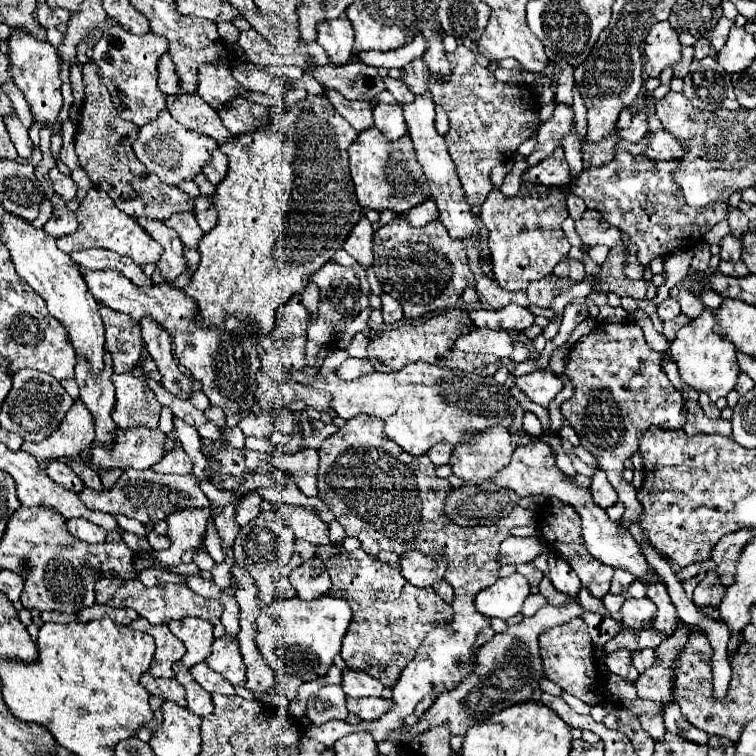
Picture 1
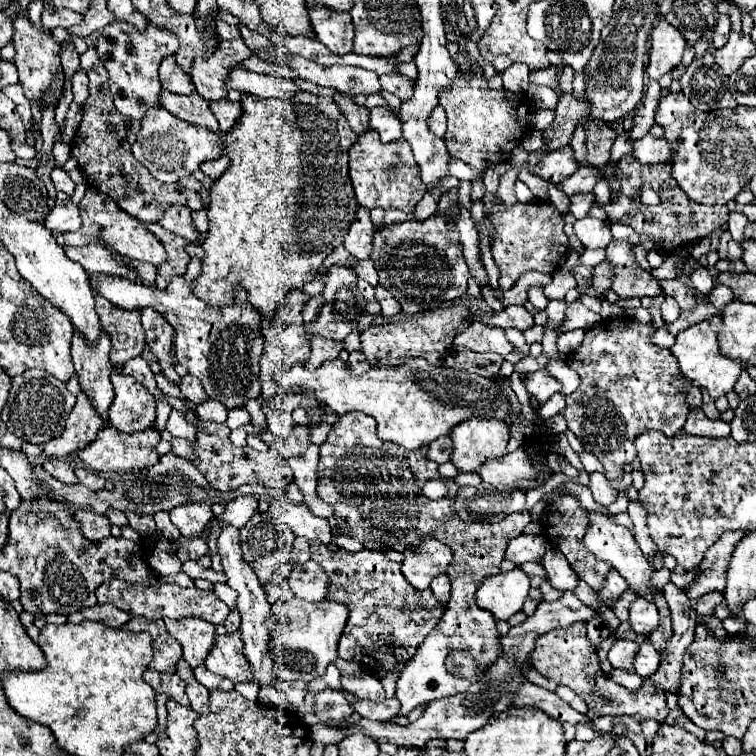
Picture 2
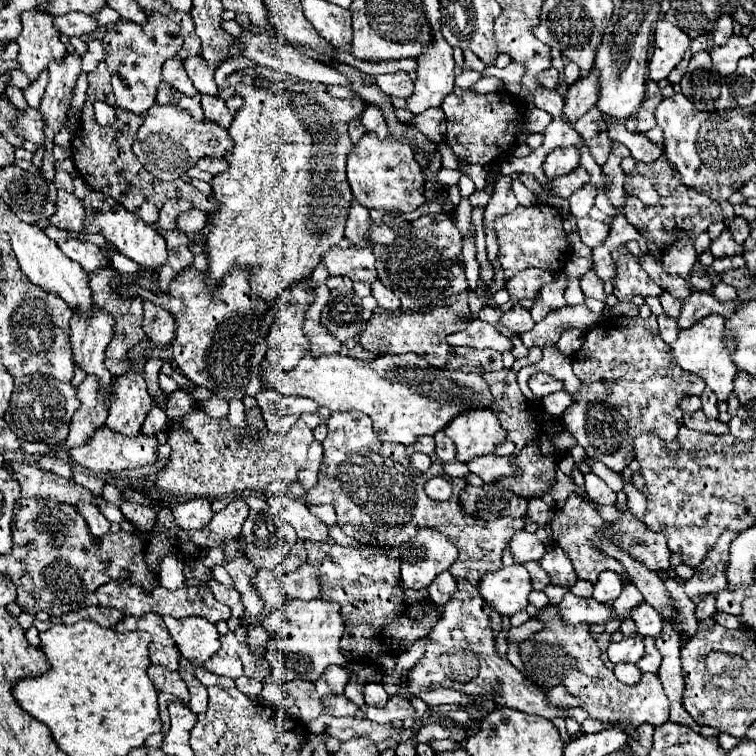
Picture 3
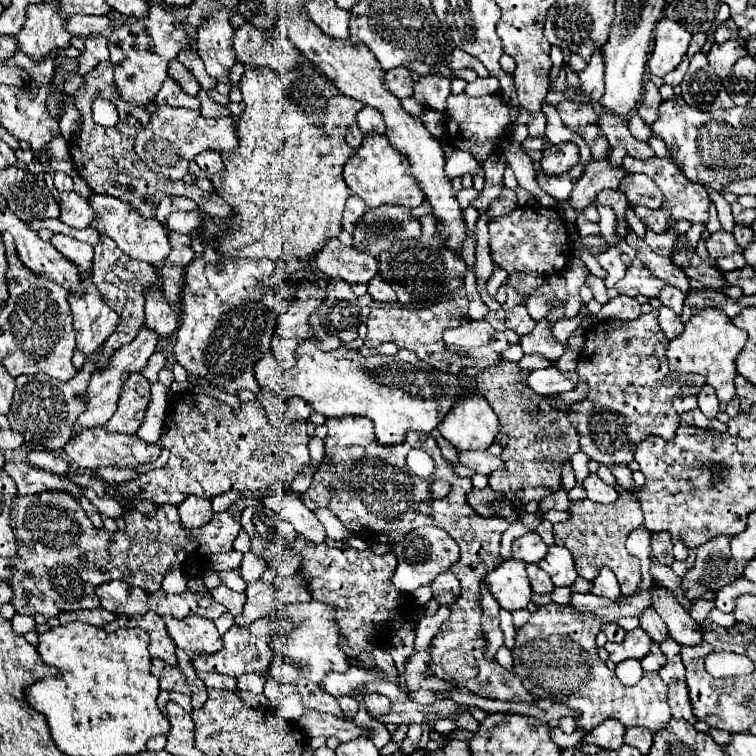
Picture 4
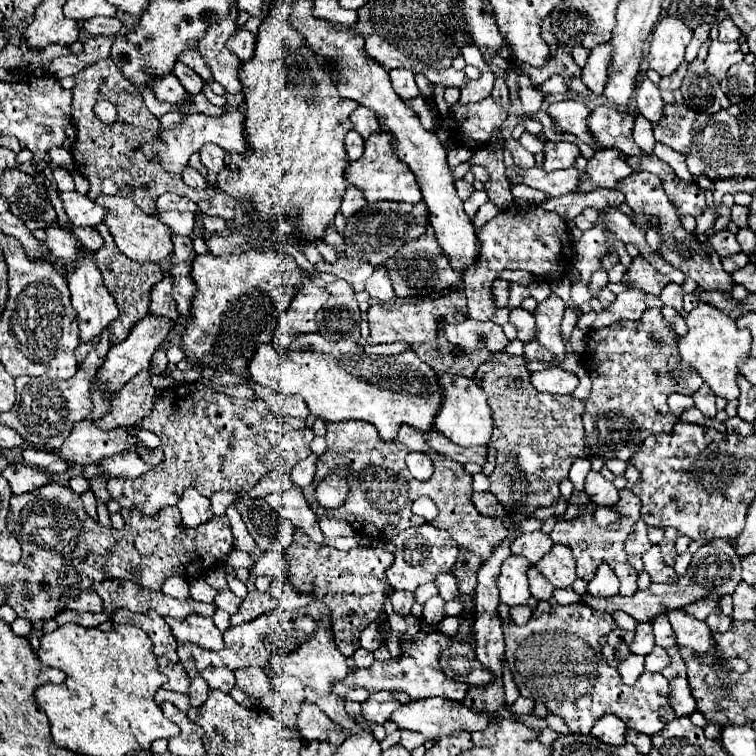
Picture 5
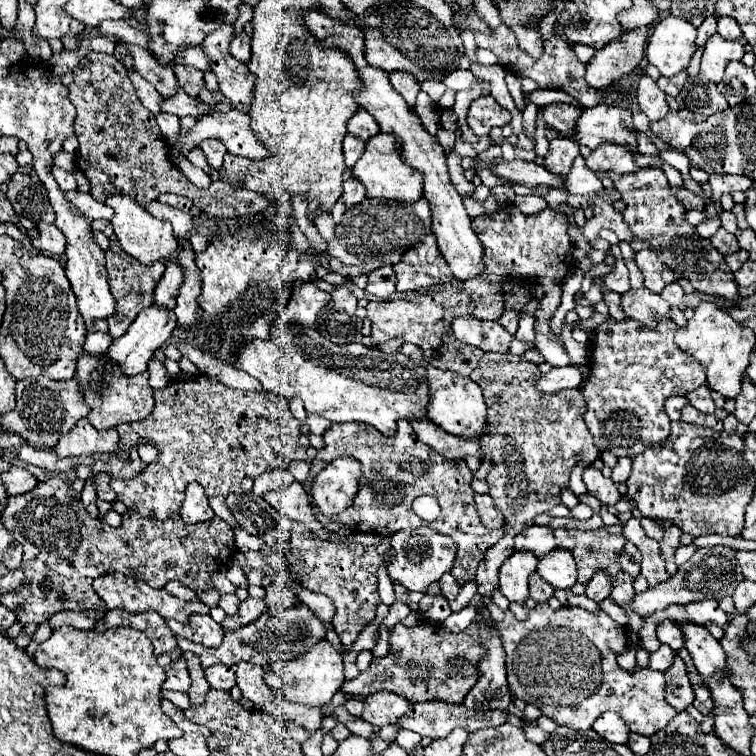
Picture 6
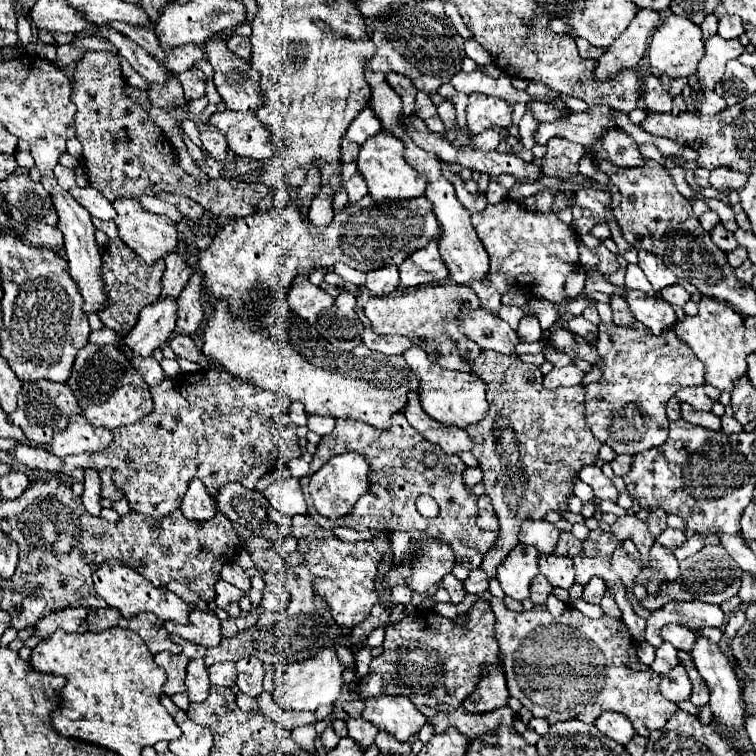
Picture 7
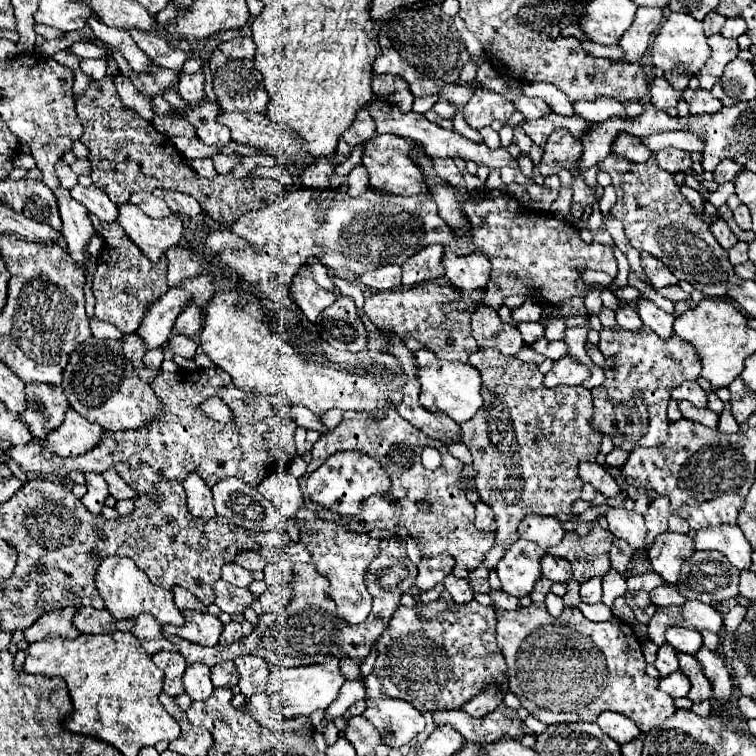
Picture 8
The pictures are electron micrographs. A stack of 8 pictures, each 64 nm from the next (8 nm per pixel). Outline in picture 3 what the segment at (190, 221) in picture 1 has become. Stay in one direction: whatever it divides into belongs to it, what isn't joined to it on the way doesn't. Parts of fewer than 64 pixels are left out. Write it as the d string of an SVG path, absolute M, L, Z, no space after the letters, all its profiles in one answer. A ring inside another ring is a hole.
M170 198L170 200L166 200L164 206L162 206L162 210L160 210L158 226L160 226L162 230L176 230L176 224L174 224L176 216L178 216L180 212L190 210L190 208L192 208L192 204L190 204L188 200L184 200L184 198Z

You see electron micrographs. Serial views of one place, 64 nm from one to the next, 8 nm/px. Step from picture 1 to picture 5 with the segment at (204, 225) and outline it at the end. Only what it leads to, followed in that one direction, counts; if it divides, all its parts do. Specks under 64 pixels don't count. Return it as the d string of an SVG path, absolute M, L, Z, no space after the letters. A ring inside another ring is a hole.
M156 212L156 216L164 224L168 224L174 234L190 236L194 230L194 214L190 212Z

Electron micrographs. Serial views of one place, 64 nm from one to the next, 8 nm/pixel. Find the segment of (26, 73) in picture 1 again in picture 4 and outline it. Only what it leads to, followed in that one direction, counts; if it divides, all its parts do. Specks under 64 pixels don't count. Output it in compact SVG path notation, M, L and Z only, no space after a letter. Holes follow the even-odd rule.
M42 2L28 8L28 20L18 34L20 50L32 60L42 60L54 48L68 48L72 38L56 2Z

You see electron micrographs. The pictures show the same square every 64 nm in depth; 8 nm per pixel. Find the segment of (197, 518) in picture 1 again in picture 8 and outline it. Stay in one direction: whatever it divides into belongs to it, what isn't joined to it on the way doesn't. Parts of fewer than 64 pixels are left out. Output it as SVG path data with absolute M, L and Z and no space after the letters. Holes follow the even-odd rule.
M188 476L184 480L186 496L188 496L188 510L196 518L214 518L214 500L212 500L212 488L200 478L200 476Z

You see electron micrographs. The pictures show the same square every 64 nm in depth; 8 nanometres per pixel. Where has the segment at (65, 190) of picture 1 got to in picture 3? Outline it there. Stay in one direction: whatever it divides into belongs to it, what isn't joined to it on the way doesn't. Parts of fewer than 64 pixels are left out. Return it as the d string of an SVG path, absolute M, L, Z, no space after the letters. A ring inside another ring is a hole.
M56 170L54 184L56 184L56 188L66 190L66 192L72 192L72 190L74 190L74 186L72 186L72 176L70 176L68 172L64 172L64 170Z

